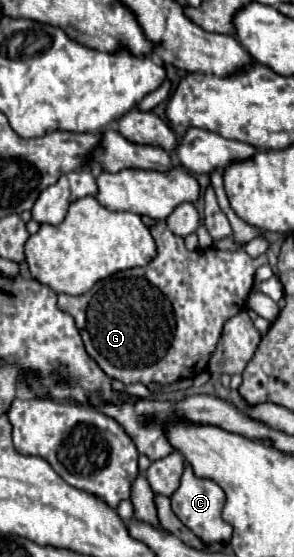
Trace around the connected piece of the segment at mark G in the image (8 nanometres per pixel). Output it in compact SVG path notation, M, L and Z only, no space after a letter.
M164 220L150 228L150 232L156 240L158 256L148 266L116 272L106 280L96 282L92 290L80 296L58 294L58 308L74 318L86 352L110 378L122 380L124 384L172 384L206 372L226 320L246 308L246 300L254 284L254 272L262 264L268 264L266 254L252 258L244 250L226 252L216 248L198 248L190 252L184 246L184 238L174 236L174 232L166 228Z

